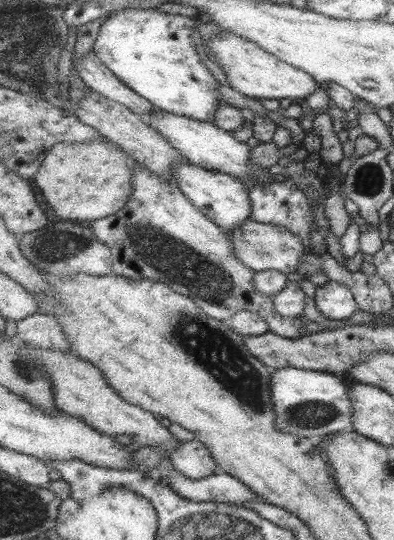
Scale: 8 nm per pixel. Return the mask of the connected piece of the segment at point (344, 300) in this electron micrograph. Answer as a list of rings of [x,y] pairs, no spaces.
[[[328,280],[316,288],[314,301],[325,318],[343,321],[349,319],[357,309],[357,300],[351,290],[338,281]]]

